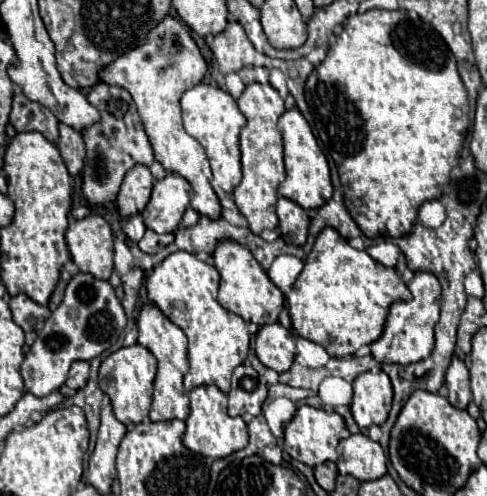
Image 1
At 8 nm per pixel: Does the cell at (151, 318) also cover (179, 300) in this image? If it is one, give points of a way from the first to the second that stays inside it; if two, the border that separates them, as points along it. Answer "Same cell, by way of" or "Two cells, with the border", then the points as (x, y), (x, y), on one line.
Two cells, with the border (149, 301), (154, 302), (154, 305), (157, 305), (158, 309), (161, 309), (161, 312), (171, 322), (174, 322), (183, 330), (188, 338), (188, 342)

